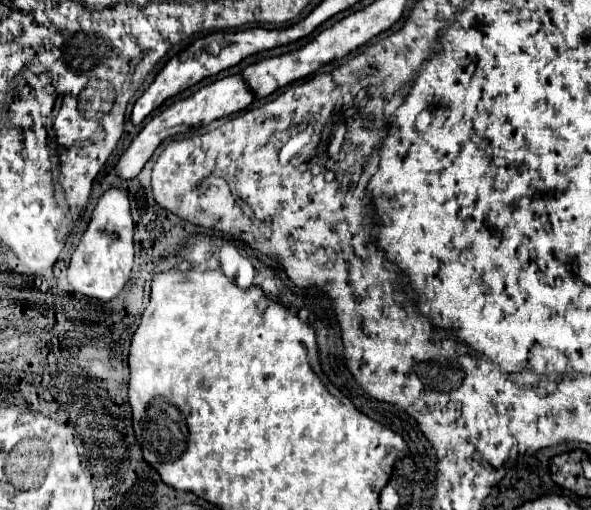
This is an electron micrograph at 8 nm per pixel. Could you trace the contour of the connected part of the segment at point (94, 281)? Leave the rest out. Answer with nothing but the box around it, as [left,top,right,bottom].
[67,188,133,302]

